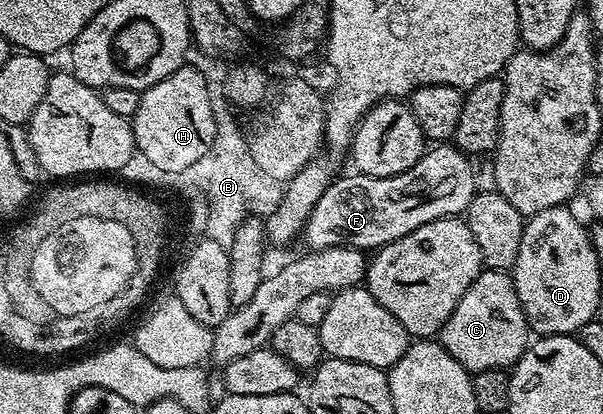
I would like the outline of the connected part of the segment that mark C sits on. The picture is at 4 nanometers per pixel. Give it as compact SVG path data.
M482 269L471 288L463 292L455 312L439 335L441 347L470 372L505 370L516 366L531 342L529 321L521 307L512 277L503 270Z

